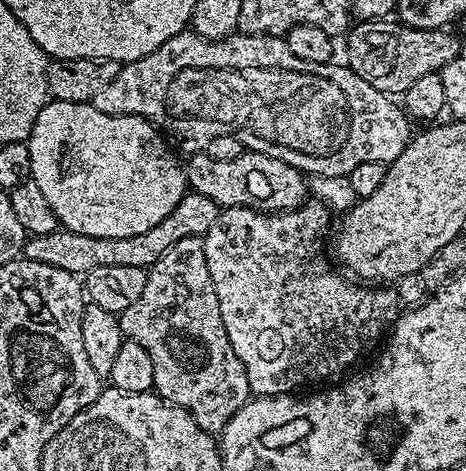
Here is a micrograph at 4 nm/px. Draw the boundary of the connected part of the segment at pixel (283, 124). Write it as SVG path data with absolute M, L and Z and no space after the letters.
M192 29L183 30L175 37L171 37L171 41L167 41L163 45L159 45L159 49L147 53L147 57L137 59L134 63L124 64L119 77L115 77L115 81L108 83L101 92L95 93L92 102L93 107L99 109L99 113L143 117L148 123L152 123L158 131L168 136L178 148L181 146L185 153L204 152L208 148L211 137L230 135L238 139L246 149L267 153L267 157L275 157L287 165L297 167L306 176L326 175L327 177L339 177L340 175L348 177L351 169L355 169L355 165L363 165L363 161L379 161L388 165L395 161L395 157L399 157L399 153L403 153L403 149L411 138L411 130L409 131L411 123L404 110L398 104L396 107L393 103L396 102L390 96L384 95L379 89L375 89L375 85L367 85L367 81L363 81L363 77L356 75L348 65L341 64L340 67L337 61L312 63L295 57L295 53L291 53L291 49L285 43L284 38L275 35L234 33L213 43L209 39L199 37Z

